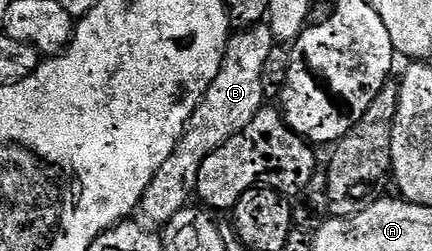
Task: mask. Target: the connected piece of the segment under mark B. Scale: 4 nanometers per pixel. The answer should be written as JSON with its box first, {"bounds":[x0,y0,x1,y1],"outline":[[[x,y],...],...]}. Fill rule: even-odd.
{"bounds":[132,23,275,235],"outline":[[[266,23],[243,28],[227,40],[226,51],[222,55],[222,66],[218,69],[216,79],[212,79],[208,91],[202,96],[202,101],[186,124],[186,130],[178,140],[178,145],[168,155],[160,171],[156,171],[152,183],[148,183],[140,203],[133,211],[132,221],[140,228],[147,229],[147,234],[154,235],[165,229],[172,215],[187,208],[189,201],[186,200],[195,192],[198,172],[204,159],[208,159],[212,151],[219,149],[228,139],[232,139],[232,135],[242,131],[259,109],[263,108],[262,68],[270,57],[270,48],[275,48],[275,45],[274,36]]]}

